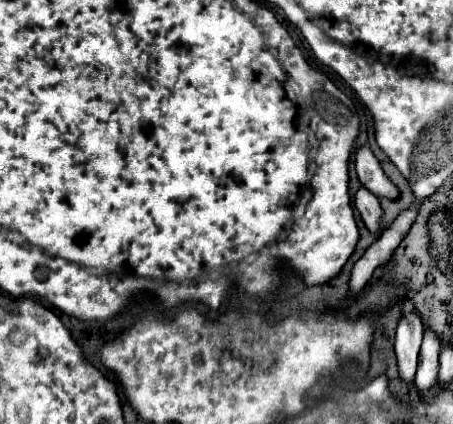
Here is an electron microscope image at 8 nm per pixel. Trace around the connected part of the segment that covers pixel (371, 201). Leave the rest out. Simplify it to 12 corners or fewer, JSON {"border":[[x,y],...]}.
{"border":[[364,186],[356,190],[354,204],[370,232],[378,232],[382,208]]}

